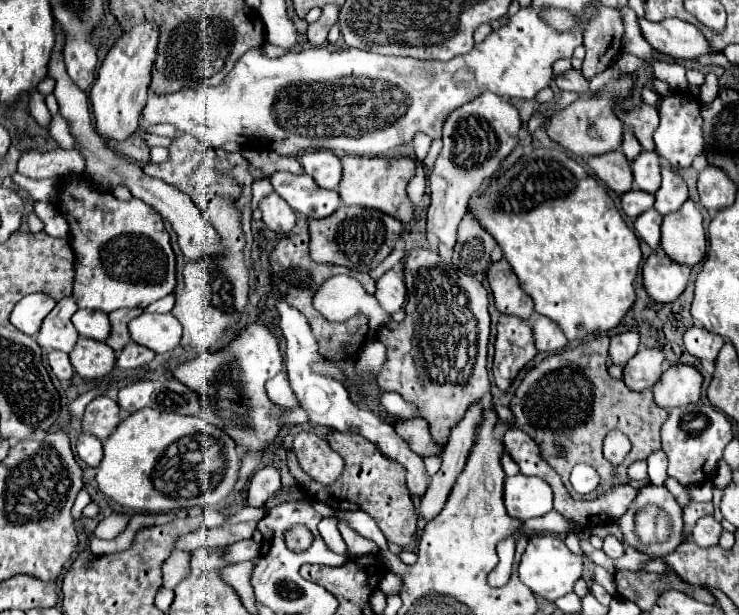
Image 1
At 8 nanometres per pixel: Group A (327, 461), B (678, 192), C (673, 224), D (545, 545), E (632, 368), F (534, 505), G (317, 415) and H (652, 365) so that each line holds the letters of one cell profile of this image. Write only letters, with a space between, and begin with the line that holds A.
A
B
C
D
E H
F
G

